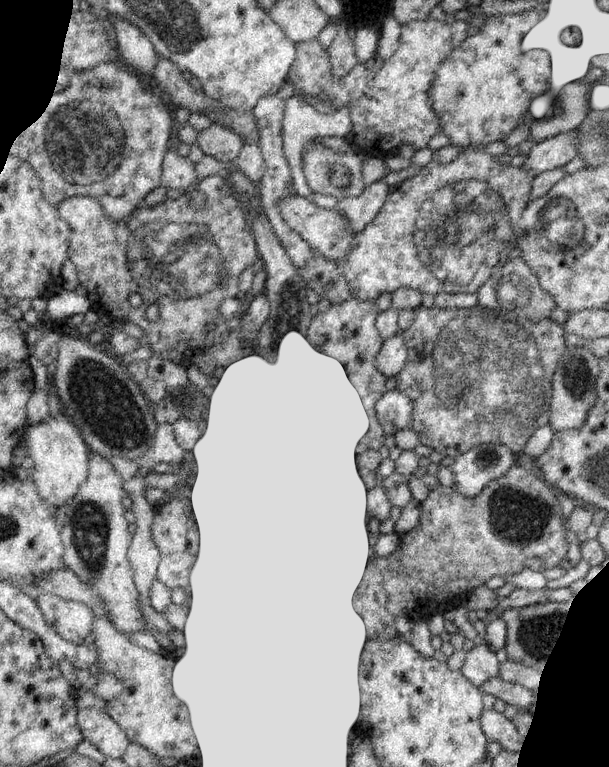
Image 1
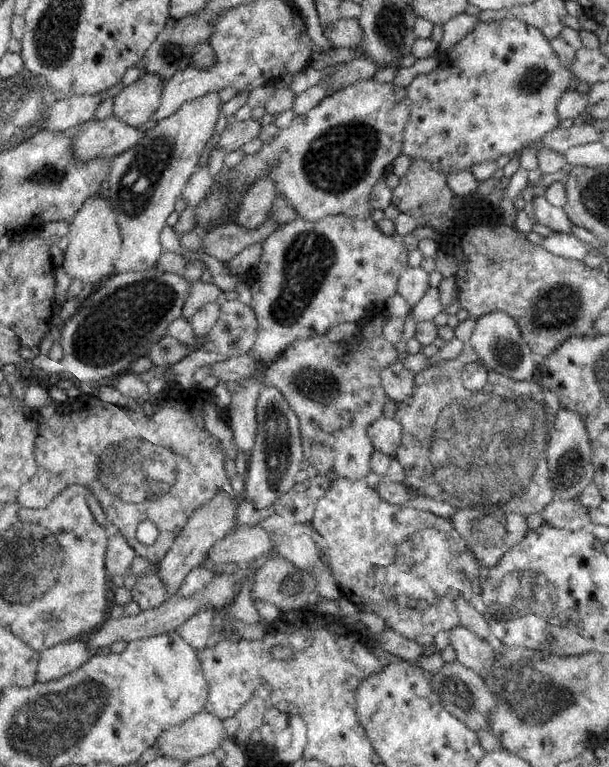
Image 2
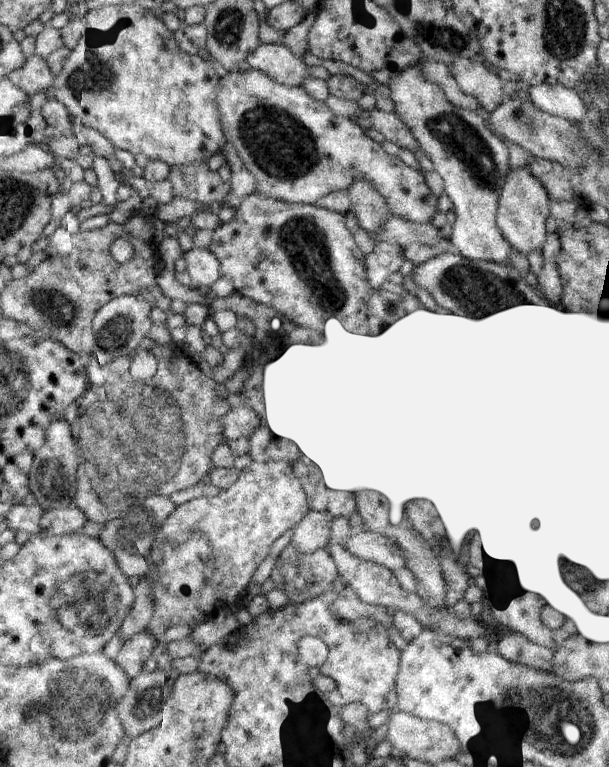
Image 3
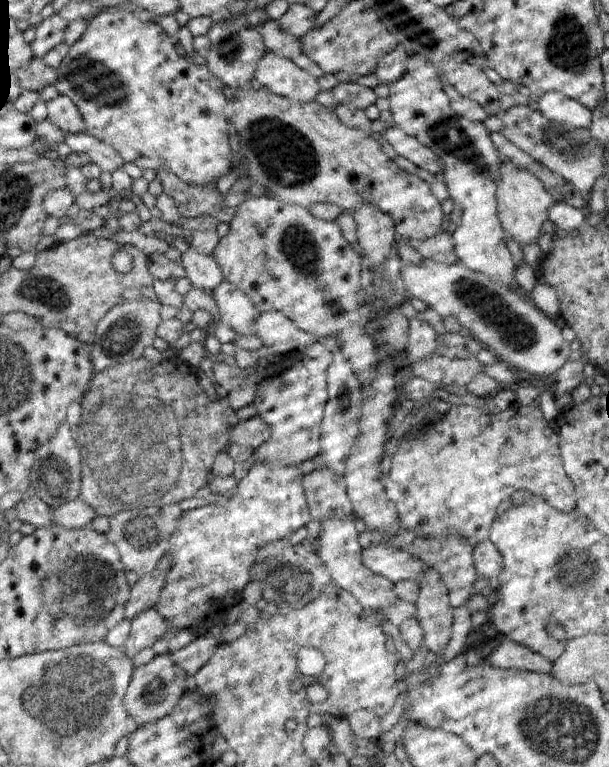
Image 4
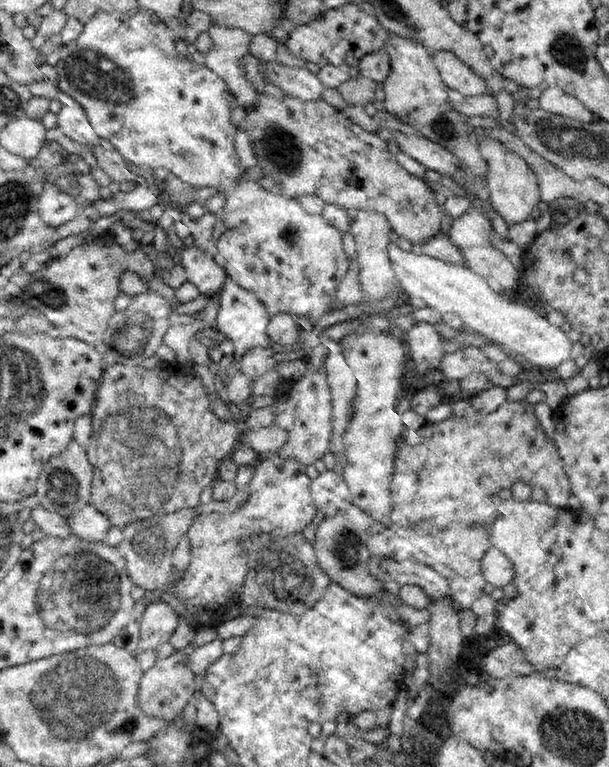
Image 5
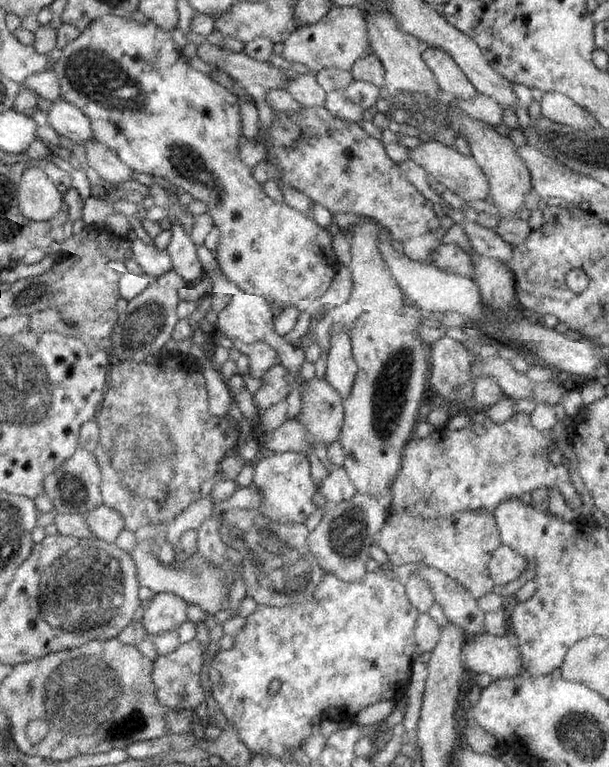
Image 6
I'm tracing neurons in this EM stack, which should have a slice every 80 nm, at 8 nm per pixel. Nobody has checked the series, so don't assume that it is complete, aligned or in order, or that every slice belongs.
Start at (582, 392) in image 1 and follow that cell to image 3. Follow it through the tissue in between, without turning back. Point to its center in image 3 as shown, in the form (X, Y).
(53, 476)

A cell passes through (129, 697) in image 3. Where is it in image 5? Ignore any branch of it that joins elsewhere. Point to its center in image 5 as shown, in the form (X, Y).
(164, 691)

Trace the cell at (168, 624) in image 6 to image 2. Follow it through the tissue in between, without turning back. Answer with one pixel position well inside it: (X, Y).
(477, 656)

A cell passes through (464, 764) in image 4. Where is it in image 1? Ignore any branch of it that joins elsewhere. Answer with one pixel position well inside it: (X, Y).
(301, 17)

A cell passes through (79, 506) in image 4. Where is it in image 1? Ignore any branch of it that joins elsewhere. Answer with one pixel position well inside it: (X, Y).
(589, 323)

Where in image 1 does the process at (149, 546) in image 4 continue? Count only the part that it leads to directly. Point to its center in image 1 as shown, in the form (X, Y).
(513, 290)

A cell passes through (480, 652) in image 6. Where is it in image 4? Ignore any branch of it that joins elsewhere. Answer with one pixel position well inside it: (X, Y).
(509, 655)

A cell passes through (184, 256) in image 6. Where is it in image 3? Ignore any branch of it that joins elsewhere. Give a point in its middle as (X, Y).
(203, 266)

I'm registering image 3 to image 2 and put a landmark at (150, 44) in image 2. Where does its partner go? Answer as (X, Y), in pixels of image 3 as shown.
(466, 30)

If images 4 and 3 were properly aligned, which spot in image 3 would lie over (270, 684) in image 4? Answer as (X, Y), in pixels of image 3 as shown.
(269, 675)

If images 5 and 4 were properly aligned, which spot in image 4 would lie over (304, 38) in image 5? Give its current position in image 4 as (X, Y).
(309, 44)

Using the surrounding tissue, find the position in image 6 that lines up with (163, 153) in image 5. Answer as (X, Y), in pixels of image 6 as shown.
(158, 156)

